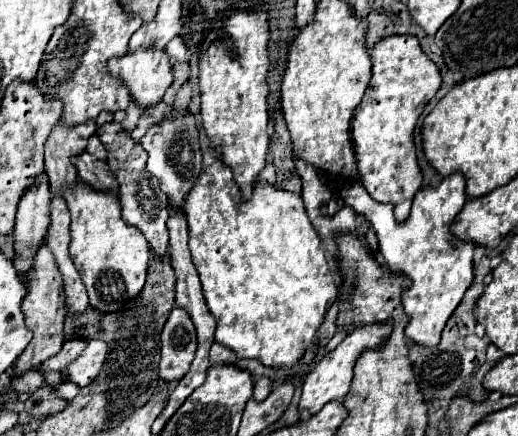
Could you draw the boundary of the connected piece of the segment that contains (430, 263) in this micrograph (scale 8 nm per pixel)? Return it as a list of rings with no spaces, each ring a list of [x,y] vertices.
[[[460,172],[446,176],[436,188],[420,188],[412,202],[412,212],[404,222],[396,222],[394,210],[388,204],[374,202],[360,182],[352,182],[342,190],[344,202],[358,214],[366,216],[376,230],[380,254],[392,274],[410,280],[410,286],[402,290],[404,312],[410,322],[406,336],[422,346],[436,346],[440,332],[450,314],[460,304],[464,292],[474,280],[474,242],[460,242],[450,234],[450,226],[456,214],[466,204],[466,182]]]

